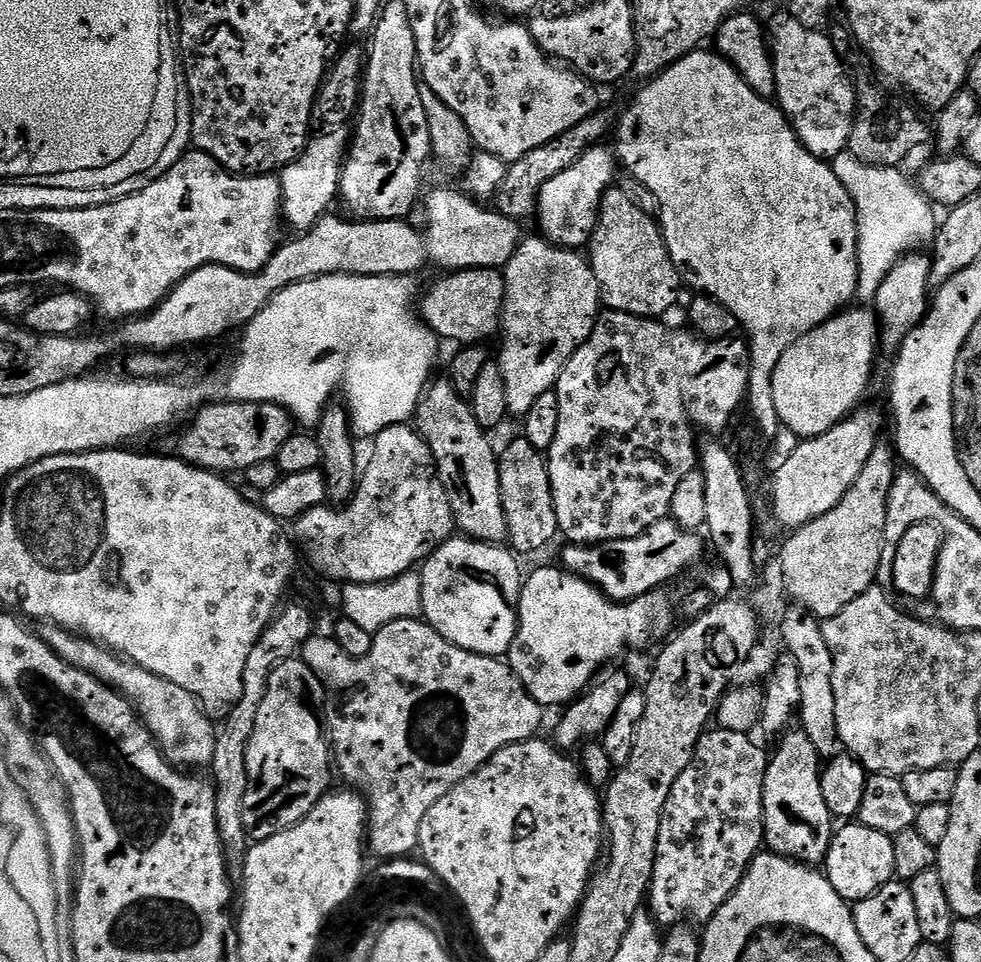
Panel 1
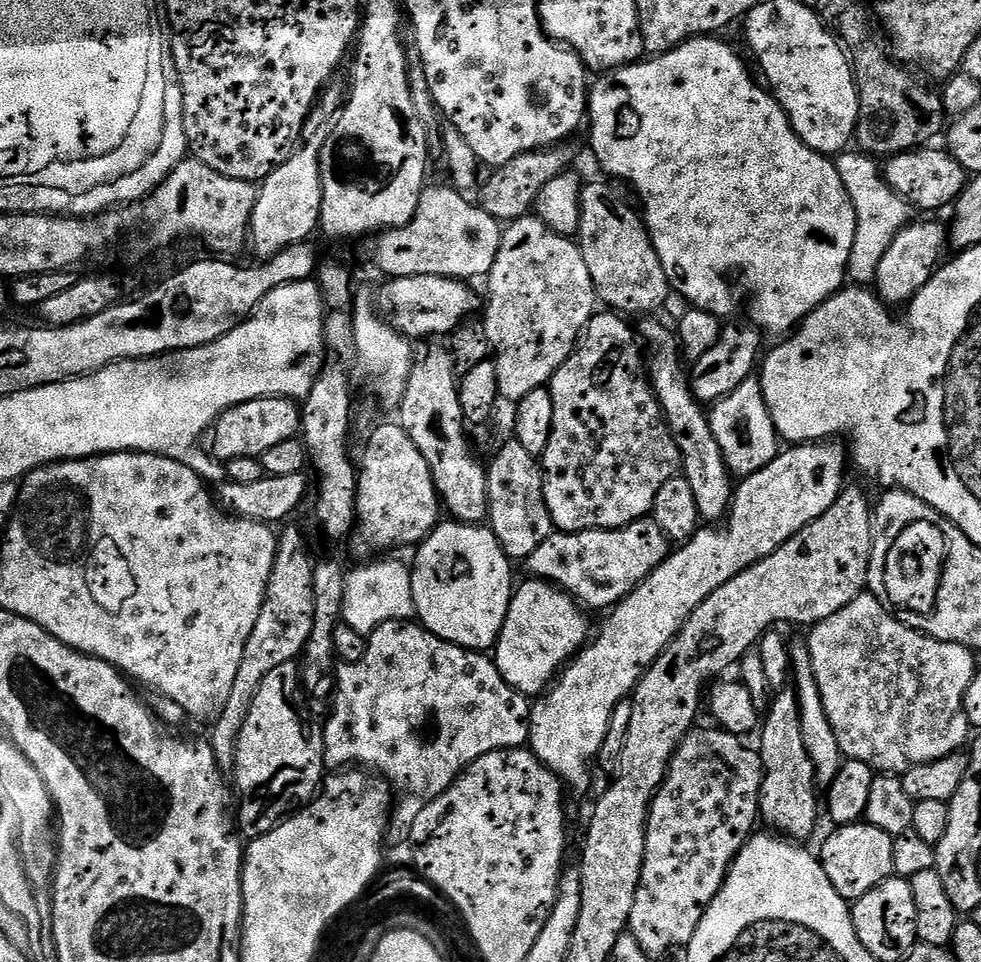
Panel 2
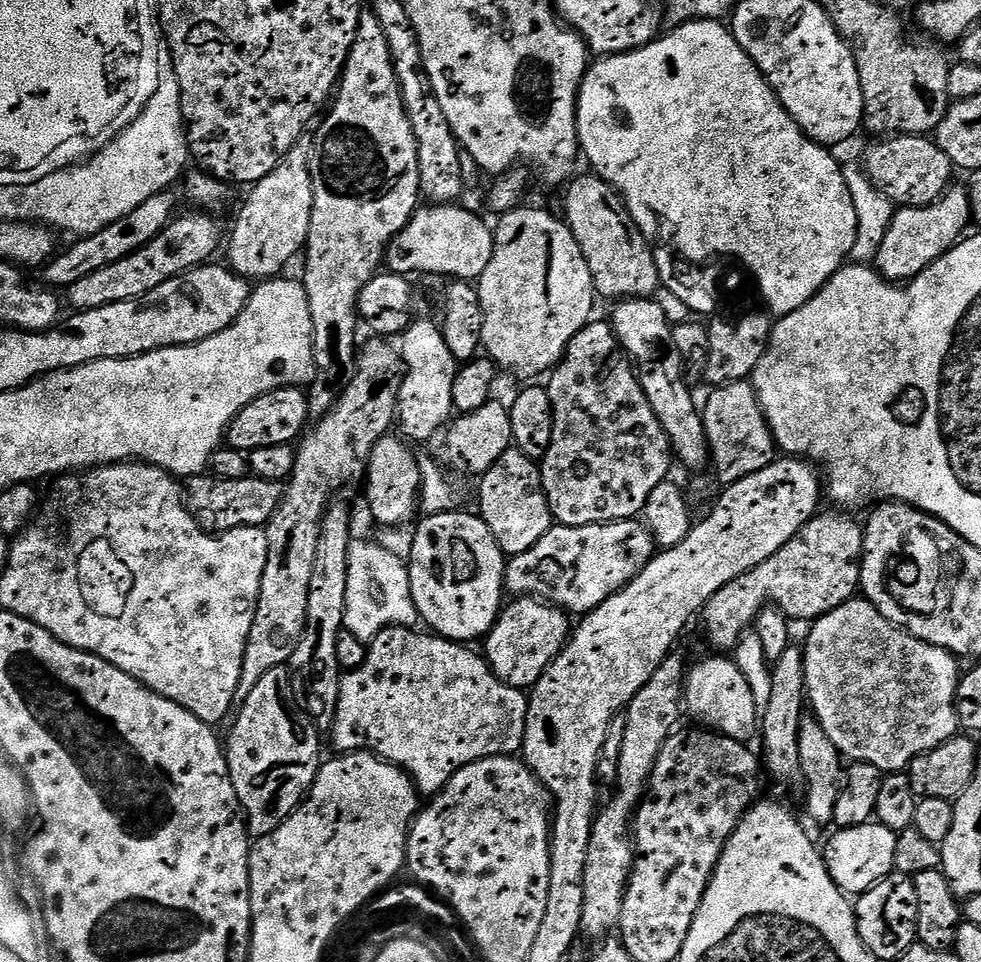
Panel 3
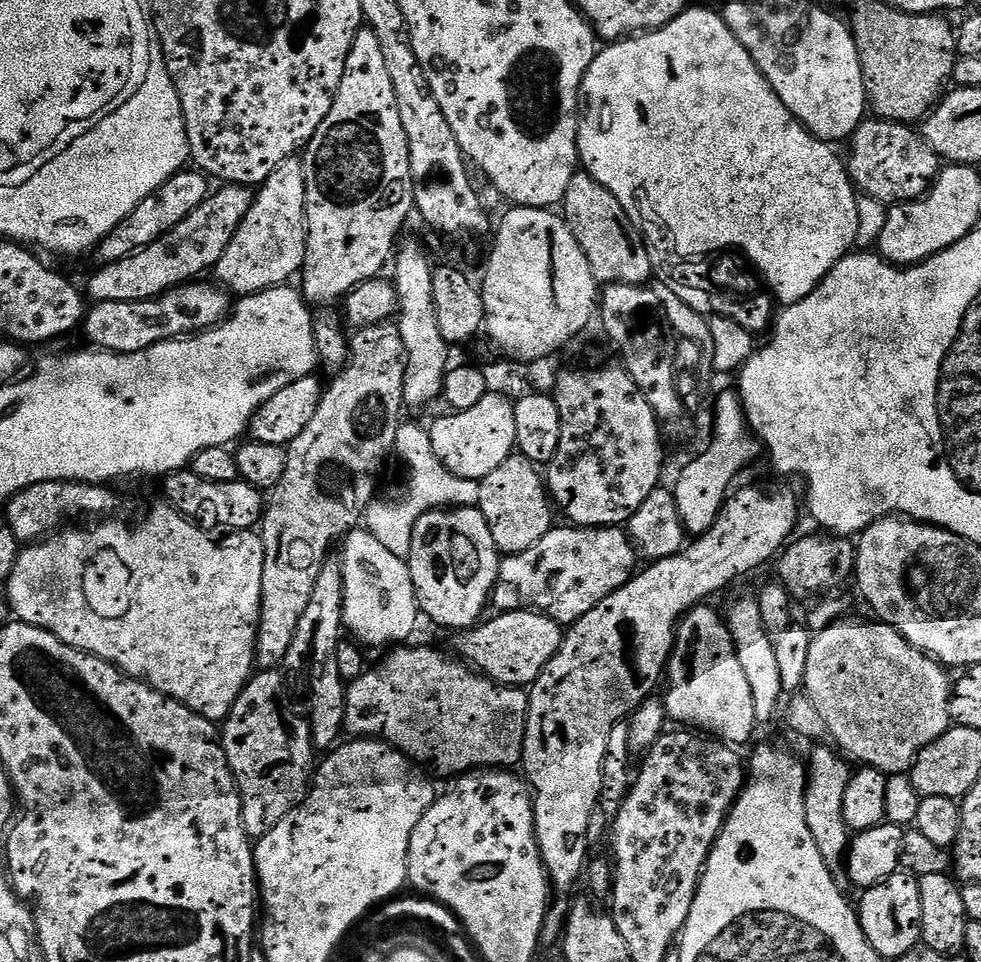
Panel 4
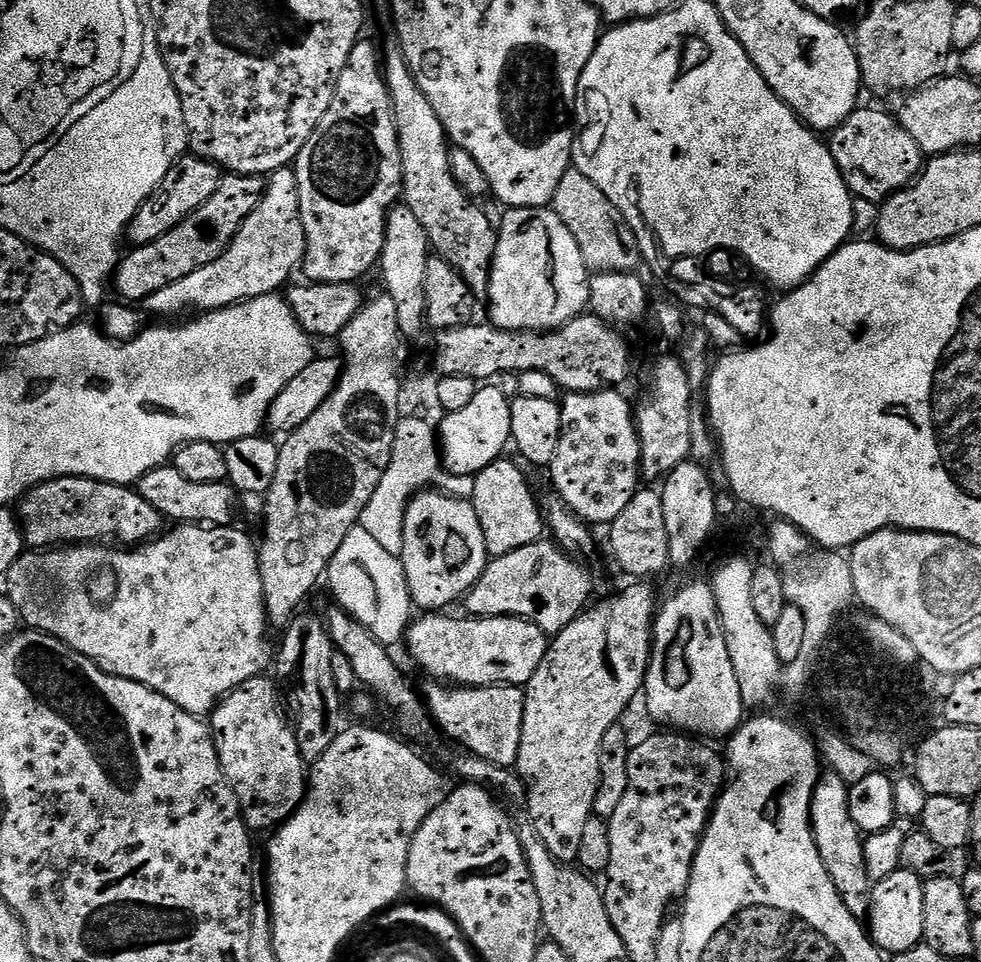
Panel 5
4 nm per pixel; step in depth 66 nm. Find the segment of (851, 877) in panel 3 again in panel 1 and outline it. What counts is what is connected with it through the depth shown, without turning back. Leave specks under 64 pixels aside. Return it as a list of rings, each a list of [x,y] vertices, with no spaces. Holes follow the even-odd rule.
[[[859,822],[839,827],[832,837],[831,846],[828,847],[824,872],[842,899],[850,904],[865,900],[876,893],[882,885],[889,883],[895,875],[892,837]]]

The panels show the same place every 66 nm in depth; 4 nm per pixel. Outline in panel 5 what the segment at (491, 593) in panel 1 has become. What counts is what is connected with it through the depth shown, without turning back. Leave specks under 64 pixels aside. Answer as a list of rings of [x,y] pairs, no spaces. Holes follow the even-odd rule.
[[[425,490],[416,493],[408,508],[404,511],[404,541],[399,554],[404,564],[404,573],[408,579],[408,589],[412,603],[420,610],[448,610],[452,603],[463,601],[468,592],[482,578],[484,567],[488,565],[489,555],[486,550],[486,538],[474,514],[474,506],[467,499],[450,496],[439,490]]]

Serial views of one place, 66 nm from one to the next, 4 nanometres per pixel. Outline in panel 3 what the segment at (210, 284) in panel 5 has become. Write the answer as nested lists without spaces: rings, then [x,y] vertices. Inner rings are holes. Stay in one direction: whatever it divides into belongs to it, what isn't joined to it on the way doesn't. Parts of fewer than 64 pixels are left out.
[[[307,139],[293,146],[266,178],[251,185],[248,201],[236,216],[232,237],[227,237],[226,252],[233,272],[249,282],[263,282],[279,277],[296,255],[305,251],[310,234],[310,216],[314,210],[314,186],[310,166],[312,149]]]

